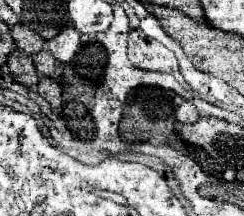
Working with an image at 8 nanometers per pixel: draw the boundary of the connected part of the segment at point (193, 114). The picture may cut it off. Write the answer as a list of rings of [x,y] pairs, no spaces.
[[[191,100],[181,102],[179,108],[177,108],[177,112],[175,112],[175,116],[183,124],[191,124],[191,122],[197,122],[199,120],[199,112],[197,112],[197,108],[195,108],[195,104]]]

